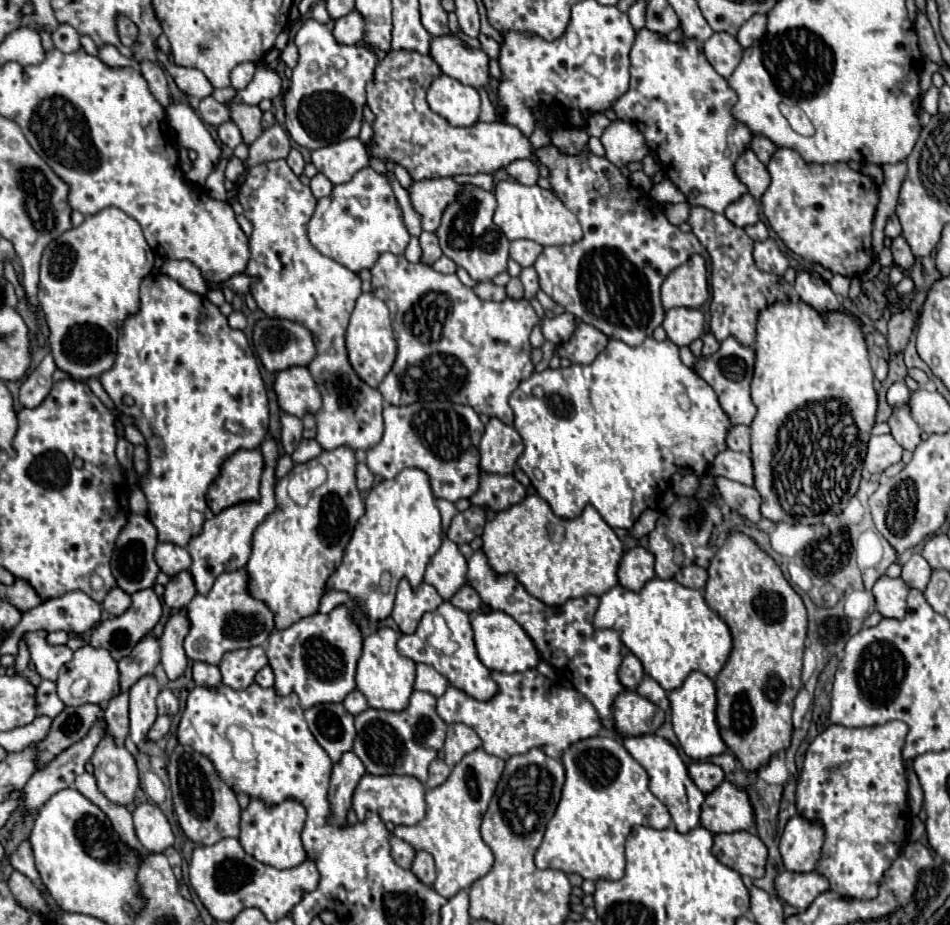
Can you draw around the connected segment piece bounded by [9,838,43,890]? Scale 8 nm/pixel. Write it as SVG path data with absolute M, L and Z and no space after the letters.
M29 838L23 840L23 842L19 844L19 848L9 856L9 862L11 862L11 866L13 866L15 870L19 870L19 872L25 874L27 878L31 878L33 884L35 884L39 890L43 890L39 872L37 872L35 864L33 864L33 850L31 850L31 844L29 844Z

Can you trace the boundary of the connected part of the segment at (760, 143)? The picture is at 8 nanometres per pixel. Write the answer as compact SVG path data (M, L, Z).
M753 136L751 140L751 150L757 154L757 158L763 162L763 164L769 164L769 158L773 156L773 152L777 150L777 146L769 140L765 140L763 136Z

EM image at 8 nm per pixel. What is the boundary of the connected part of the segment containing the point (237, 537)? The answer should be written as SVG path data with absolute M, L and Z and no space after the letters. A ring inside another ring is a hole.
M273 440L269 442L263 442L261 444L261 452L265 456L265 472L263 472L263 480L261 480L261 500L259 502L253 502L253 504L237 504L233 508L227 508L223 510L221 514L217 514L215 518L207 520L201 534L197 534L195 538L191 538L187 550L193 558L193 564L191 564L191 576L195 580L195 588L199 594L207 594L213 586L213 582L217 580L219 574L223 572L231 572L231 570L237 570L237 568L245 568L245 564L249 562L249 556L251 556L251 540L253 540L253 534L257 530L257 526L275 510L275 462L277 462L277 446Z

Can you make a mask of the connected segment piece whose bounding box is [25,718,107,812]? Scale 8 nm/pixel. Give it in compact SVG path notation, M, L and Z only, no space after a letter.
M99 718L99 720L91 726L91 730L87 732L87 736L85 736L83 740L75 742L73 746L69 746L67 750L63 750L61 754L57 754L43 770L37 770L37 772L29 778L29 782L25 784L25 806L27 806L29 812L33 812L33 810L37 810L39 806L43 806L43 804L45 804L53 794L57 794L59 790L73 786L75 778L85 772L85 764L91 760L91 756L93 756L97 744L99 744L99 740L105 736L105 728L107 728L105 718Z

